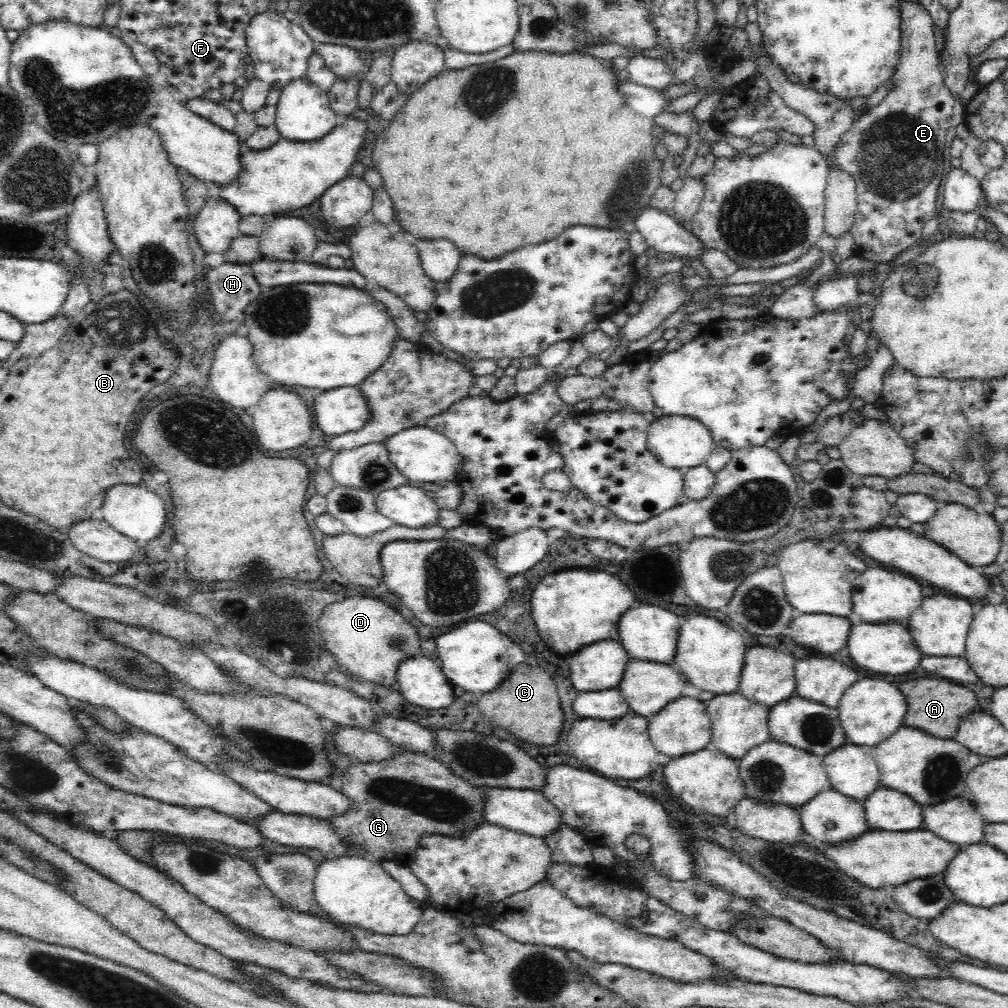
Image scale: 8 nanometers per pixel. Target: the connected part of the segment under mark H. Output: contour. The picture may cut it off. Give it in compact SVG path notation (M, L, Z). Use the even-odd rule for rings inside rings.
M225 261L212 267L206 275L212 304L225 322L240 314L261 293L261 285L253 275L251 263L232 264Z

